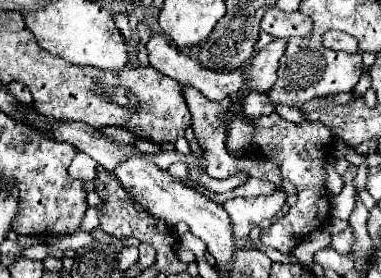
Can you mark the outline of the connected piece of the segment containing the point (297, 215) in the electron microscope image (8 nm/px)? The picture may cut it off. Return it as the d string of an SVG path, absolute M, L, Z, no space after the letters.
M276 111L268 117L258 117L256 121L252 121L252 125L256 127L254 139L252 143L264 153L268 155L278 167L284 179L290 179L298 193L298 201L296 205L290 207L290 211L280 219L280 225L272 225L268 231L260 233L260 241L266 247L274 247L280 253L290 253L294 251L294 243L290 241L290 237L294 235L296 239L306 237L308 233L328 225L330 221L330 197L328 191L324 187L324 157L326 157L326 145L332 143L332 131L320 123L290 123L284 121Z

